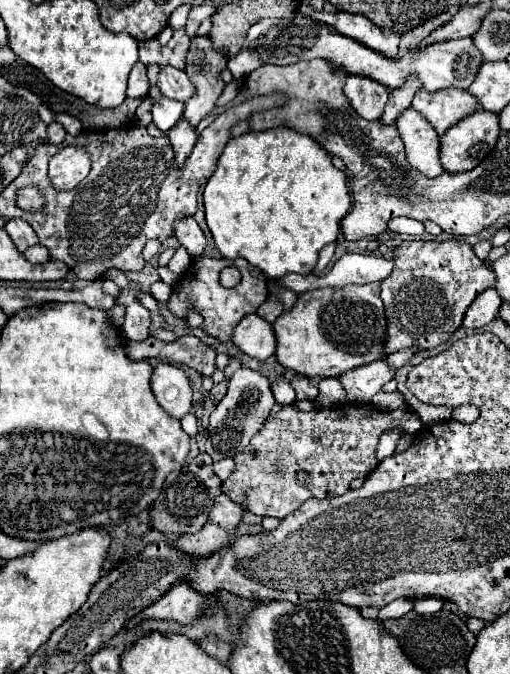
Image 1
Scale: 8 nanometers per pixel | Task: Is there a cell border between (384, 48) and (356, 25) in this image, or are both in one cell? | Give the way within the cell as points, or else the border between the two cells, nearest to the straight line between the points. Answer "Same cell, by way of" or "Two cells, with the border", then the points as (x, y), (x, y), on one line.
Same cell, by way of (372, 37)

